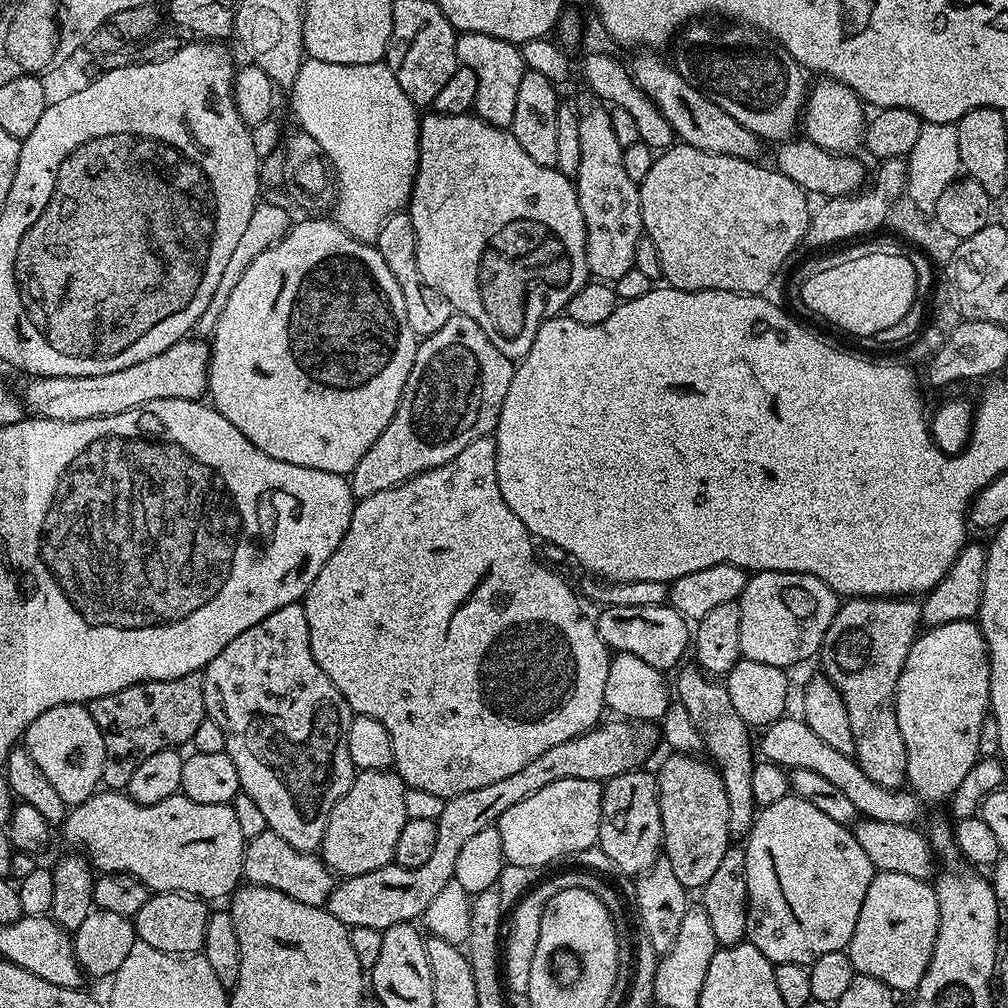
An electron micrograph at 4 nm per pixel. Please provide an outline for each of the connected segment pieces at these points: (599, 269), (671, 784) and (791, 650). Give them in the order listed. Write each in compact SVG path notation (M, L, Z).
M607 107L592 108L580 116L578 142L582 149L582 162L578 162L574 183L578 206L582 206L582 218L586 222L588 270L597 281L615 282L637 263L636 251L644 236L640 190L622 167L624 147L614 134L614 126L610 126Z
M672 754L655 773L658 806L664 831L663 859L670 862L674 875L689 890L703 889L717 873L730 847L730 802L719 771L696 754Z
M757 572L749 575L746 590L742 590L738 601L742 614L742 646L743 659L762 662L766 666L792 670L795 664L808 660L820 651L826 630L830 630L830 622L834 622L834 614L838 607L837 593L827 588L818 578L801 572Z

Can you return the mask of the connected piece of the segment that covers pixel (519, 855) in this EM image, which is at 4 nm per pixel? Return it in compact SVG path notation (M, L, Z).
M562 778L510 806L494 826L502 838L502 854L507 863L544 868L563 852L575 854L595 845L600 839L601 814L601 781Z

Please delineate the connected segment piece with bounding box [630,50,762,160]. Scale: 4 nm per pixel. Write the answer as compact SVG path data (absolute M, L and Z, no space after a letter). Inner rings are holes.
M644 50L633 64L630 71L633 80L638 87L662 110L662 118L670 122L675 139L681 144L689 144L698 150L706 150L710 154L726 154L743 160L756 160L759 157L762 141L759 136L754 135L746 126L734 122L722 106L714 106L710 98L703 96L682 74L678 74L675 67L667 59L659 60L656 54Z

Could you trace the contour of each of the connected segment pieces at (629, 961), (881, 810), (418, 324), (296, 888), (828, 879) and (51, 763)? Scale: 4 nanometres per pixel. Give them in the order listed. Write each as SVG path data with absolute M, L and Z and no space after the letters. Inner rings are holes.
M575 871L560 872L557 876L549 875L541 880L535 888L531 888L516 903L515 908L511 909L510 923L506 928L506 939L502 944L502 976L506 981L507 987L509 989L512 987L516 994L524 994L528 991L530 962L534 958L534 946L538 946L538 930L542 922L542 910L546 910L546 902L550 902L550 898L554 898L554 894L558 894L562 890L574 890L575 888L590 890L590 894L594 894L598 898L598 902L602 902L602 906L608 908L608 913L611 914L614 922L614 930L620 941L620 967L624 970L633 967L634 940L633 938L631 940L632 928L628 925L628 916L624 913L624 900L620 897L619 890L614 885L607 884L608 880L594 871Z
M781 718L775 720L773 724L767 725L764 732L758 736L758 752L760 752L765 761L769 764L779 765L785 770L797 768L798 770L814 770L814 774L826 778L836 789L842 790L850 802L854 802L857 813L861 817L877 820L878 822L898 822L909 826L919 825L921 822L920 815L923 814L925 805L919 796L911 790L897 790L878 786L876 782L870 782L866 774L861 770L855 759L846 754L841 754L838 750L822 742L810 726L802 718L788 720ZM905 791L905 792L904 792ZM924 807L924 808L923 808Z
M407 210L390 214L382 222L382 230L378 230L374 246L382 254L386 266L390 266L390 274L394 274L398 286L402 286L402 299L406 302L406 322L410 322L410 330L414 330L417 338L438 334L438 330L442 330L442 326L450 322L454 309L443 294L434 290L434 286L426 286L422 273L418 270L416 231Z
M271 830L258 834L258 838L247 841L244 845L243 879L249 884L270 886L274 890L282 890L282 894L290 894L298 902L306 902L306 906L325 907L328 896L334 887L334 873L324 865L323 859L316 852L299 852L290 846L278 834Z
M789 794L757 811L756 819L752 821L752 829L748 831L746 843L748 845L744 844L742 849L745 854L746 890L748 891L748 917L745 924L747 943L758 946L758 950L762 950L762 954L766 954L766 958L773 966L778 964L811 966L818 958L822 958L822 954L845 951L854 934L854 926L858 926L858 910L862 910L866 890L870 890L870 882L874 875L870 858L866 858L866 850L862 850L862 846L858 846L855 831L851 827L834 822L834 818L822 814L822 810L818 810L818 806L810 806L810 802L806 802L802 797Z
M63 704L46 710L24 731L23 747L28 749L34 766L42 770L50 786L58 790L65 804L75 806L86 802L92 793L101 787L104 778L104 759L106 746L102 734L82 704Z

